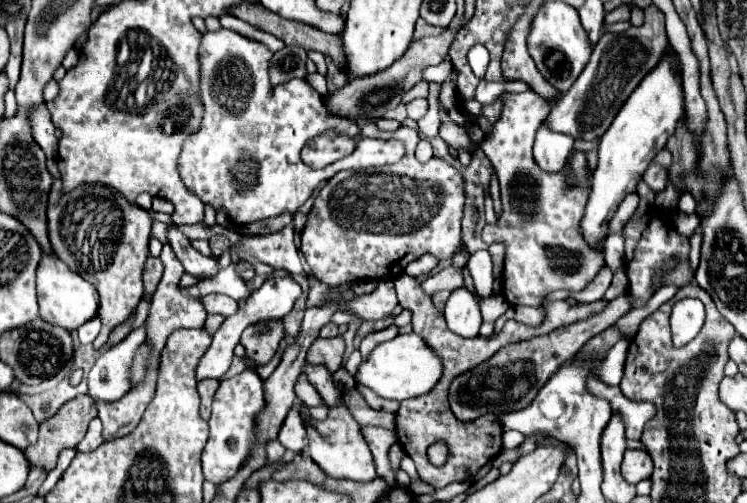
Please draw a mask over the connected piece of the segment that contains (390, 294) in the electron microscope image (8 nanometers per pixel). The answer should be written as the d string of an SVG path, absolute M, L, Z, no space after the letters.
M379 280L373 294L367 296L355 296L353 302L347 304L355 314L359 314L363 320L379 320L393 312L397 306L397 296L391 280Z

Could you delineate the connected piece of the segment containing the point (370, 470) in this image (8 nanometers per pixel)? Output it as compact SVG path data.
M343 402L339 408L329 408L329 416L325 420L305 420L305 426L309 436L309 456L327 476L353 482L371 482L377 476L373 456L365 444L361 428Z

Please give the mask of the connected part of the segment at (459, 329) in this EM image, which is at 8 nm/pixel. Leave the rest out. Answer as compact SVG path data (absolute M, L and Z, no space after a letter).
M461 286L451 292L445 304L445 320L449 330L463 338L473 338L479 334L481 312L477 308L473 294L467 288Z

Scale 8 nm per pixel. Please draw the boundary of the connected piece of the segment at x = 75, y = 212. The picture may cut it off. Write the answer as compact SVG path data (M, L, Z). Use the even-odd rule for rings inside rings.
M55 180L49 192L49 240L57 258L97 288L103 328L93 346L103 348L111 328L125 322L143 296L143 266L149 256L153 218L149 210L129 204L105 184L85 184L73 192L61 192L61 186L61 180Z

